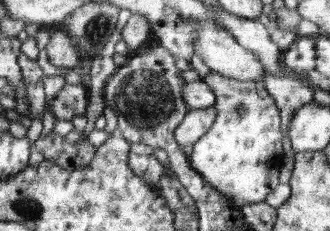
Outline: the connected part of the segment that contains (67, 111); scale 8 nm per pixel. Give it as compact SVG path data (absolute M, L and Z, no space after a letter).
M83 83L77 85L65 84L59 93L47 103L49 112L55 119L72 121L83 116L88 103L89 90Z

